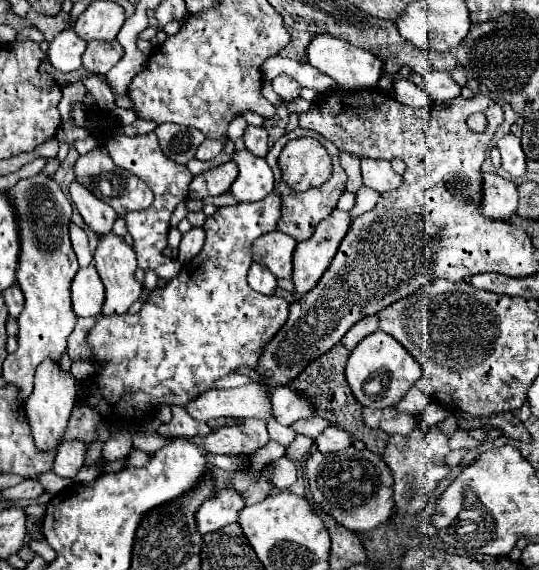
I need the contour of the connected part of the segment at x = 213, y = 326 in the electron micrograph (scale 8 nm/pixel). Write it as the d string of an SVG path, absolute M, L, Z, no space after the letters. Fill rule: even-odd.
M271 193L257 203L217 209L215 215L207 217L203 225L207 233L205 247L199 251L197 257L183 265L183 271L177 279L155 289L137 315L125 313L117 317L97 317L97 323L87 337L87 345L93 351L91 363L95 365L97 373L93 381L85 381L85 395L75 401L61 443L79 439L85 445L91 445L99 435L97 425L99 419L105 419L105 411L115 411L119 417L129 421L131 417L135 417L133 413L153 413L159 403L185 407L189 401L209 391L217 379L231 375L235 369L257 369L265 345L277 335L277 331L285 325L289 317L289 303L285 299L275 295L261 295L253 291L247 283L247 269L253 263L251 245L257 237L275 231L279 215L281 199L277 193ZM121 339L127 339L131 343L121 345Z

